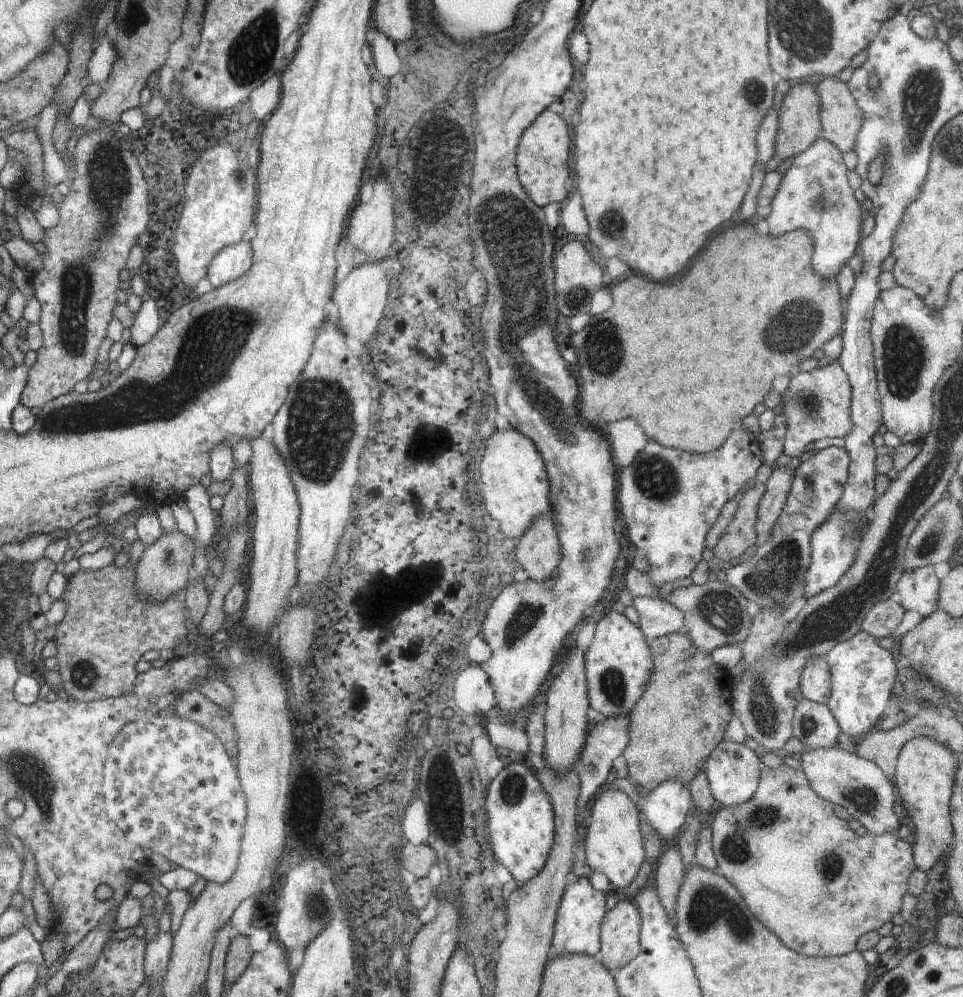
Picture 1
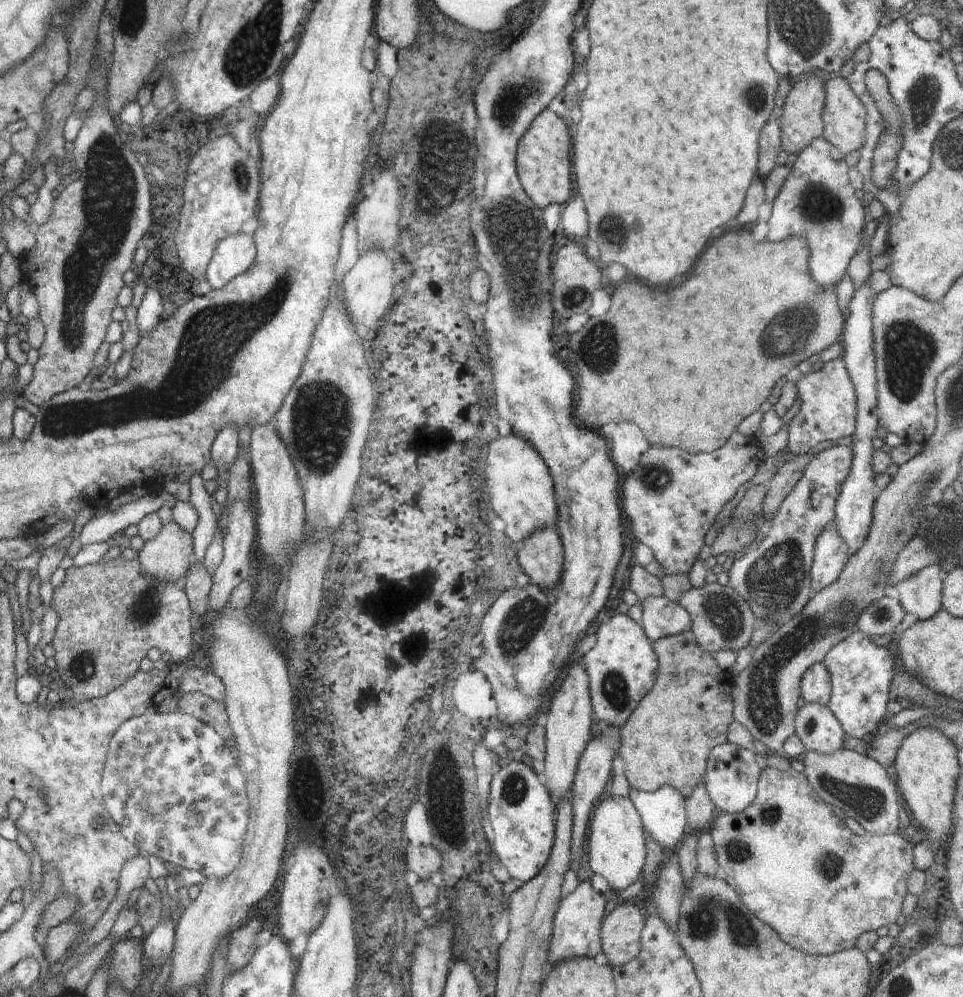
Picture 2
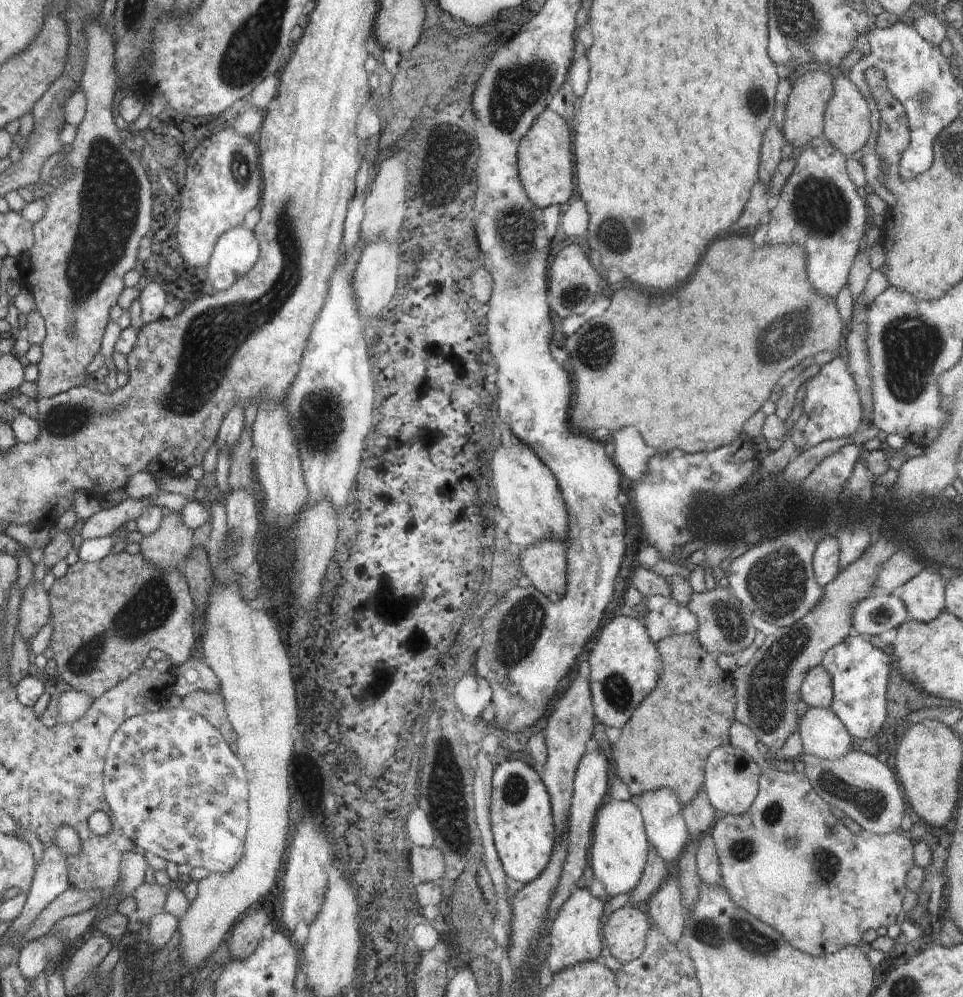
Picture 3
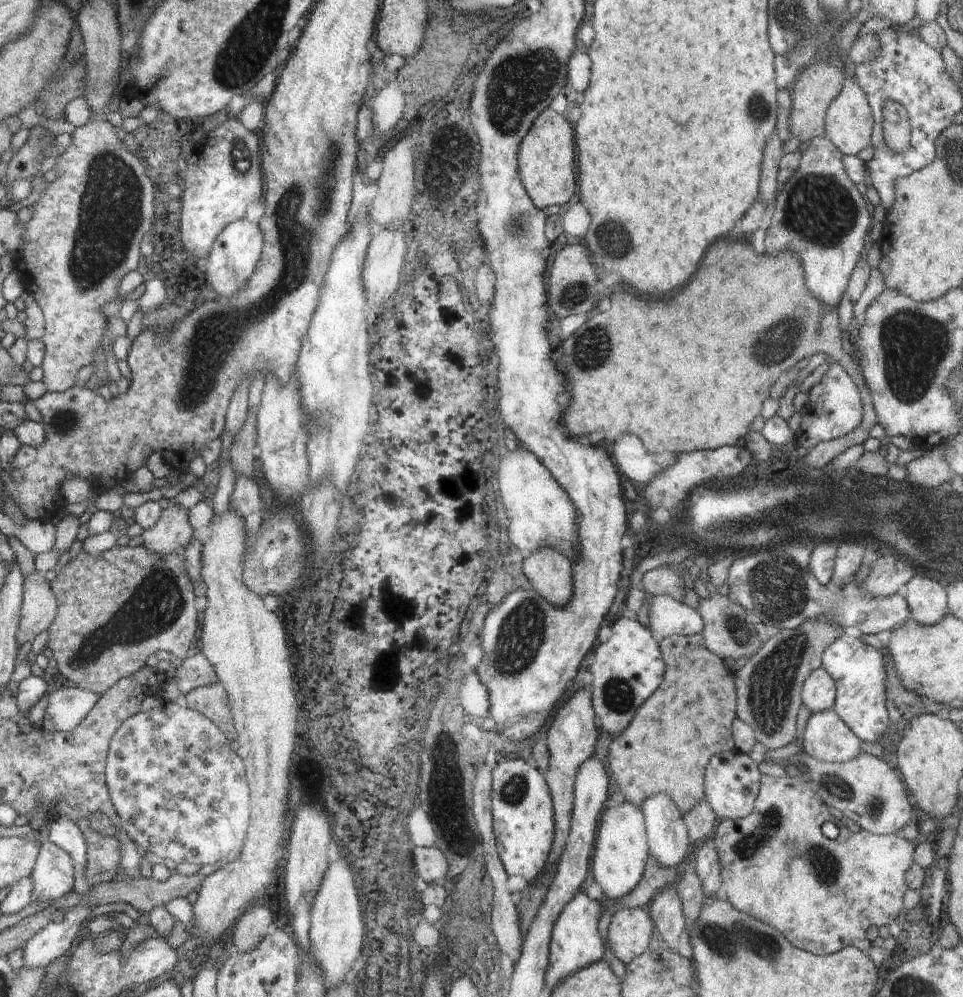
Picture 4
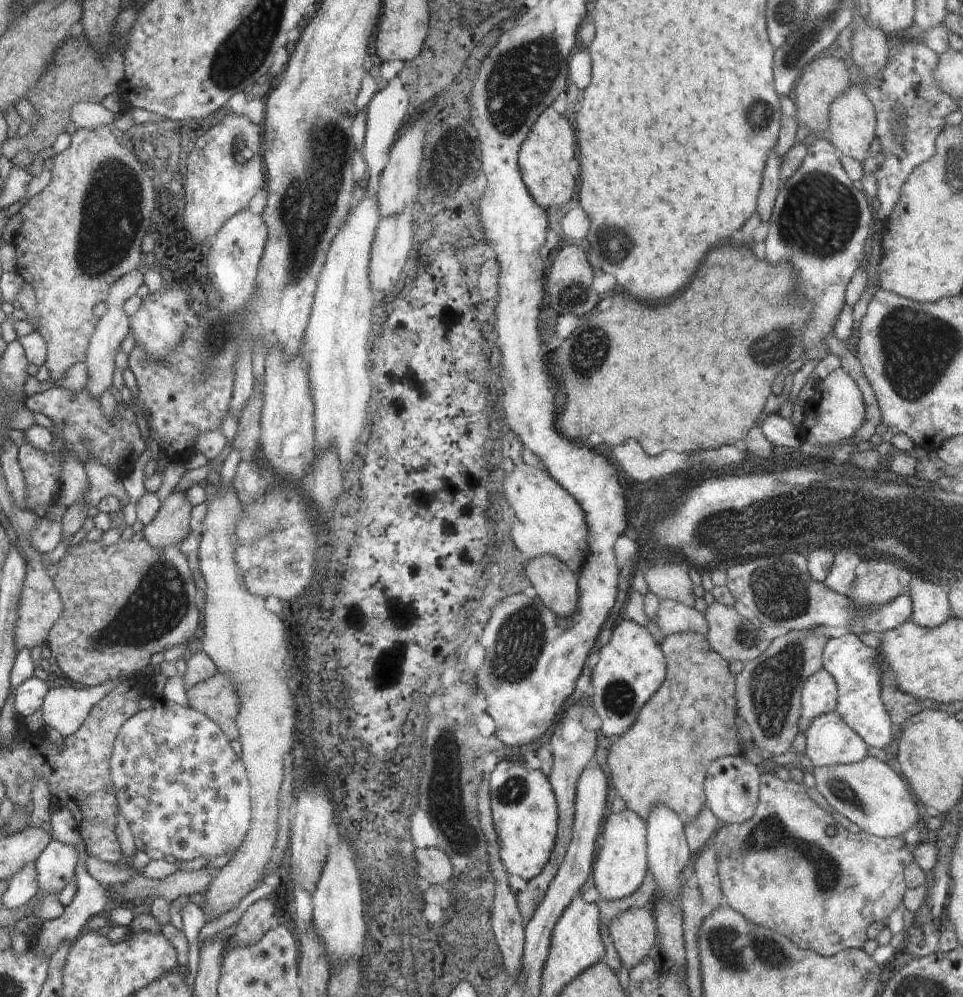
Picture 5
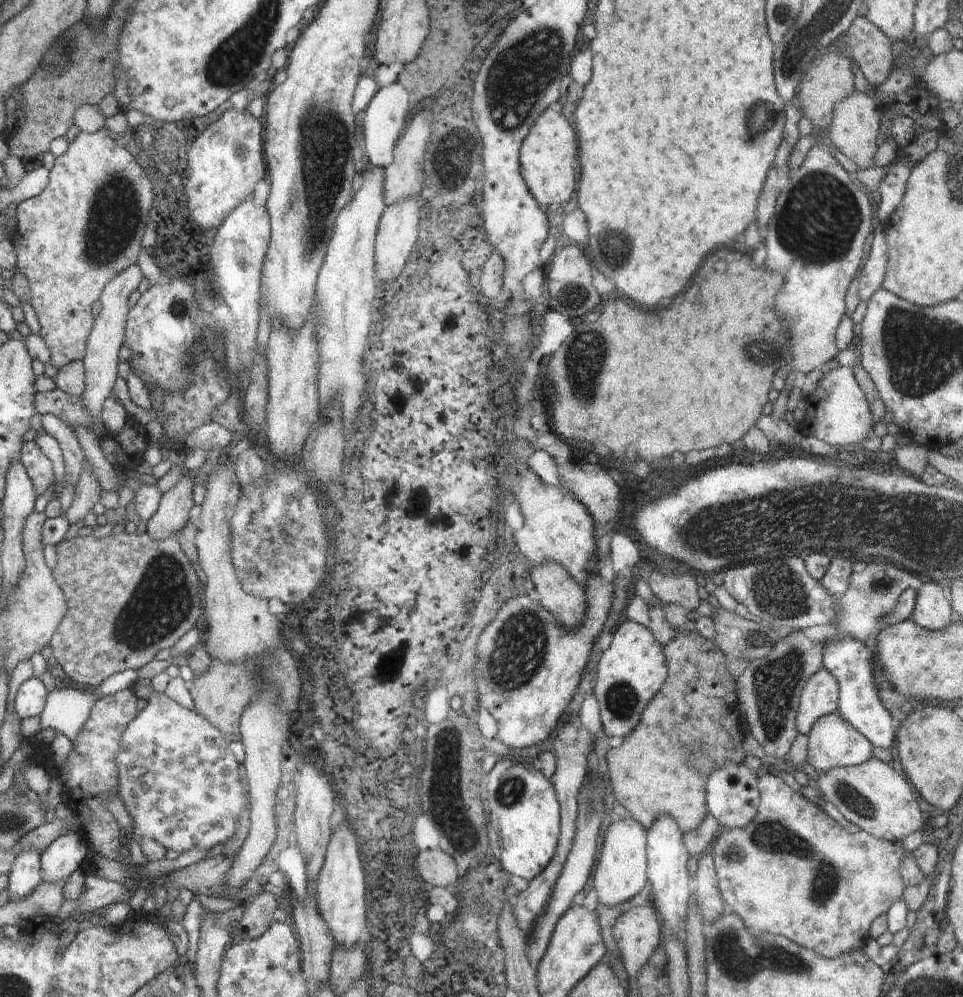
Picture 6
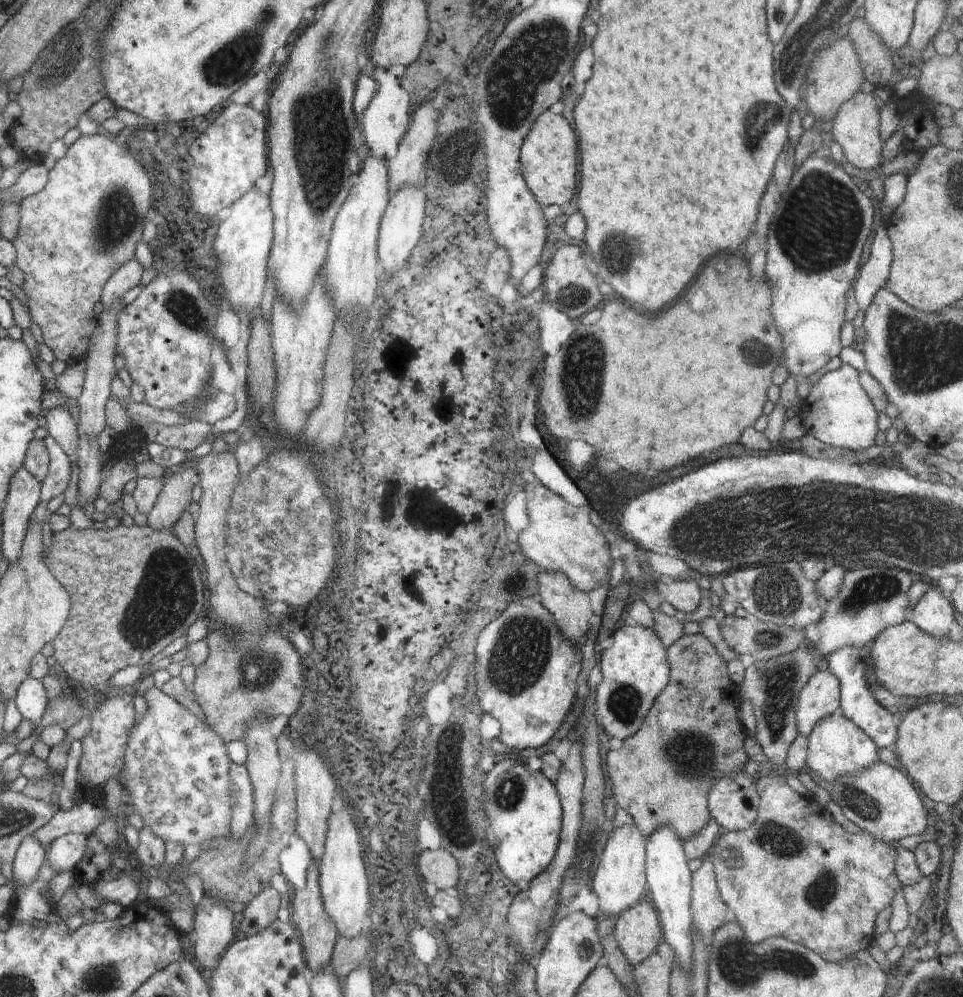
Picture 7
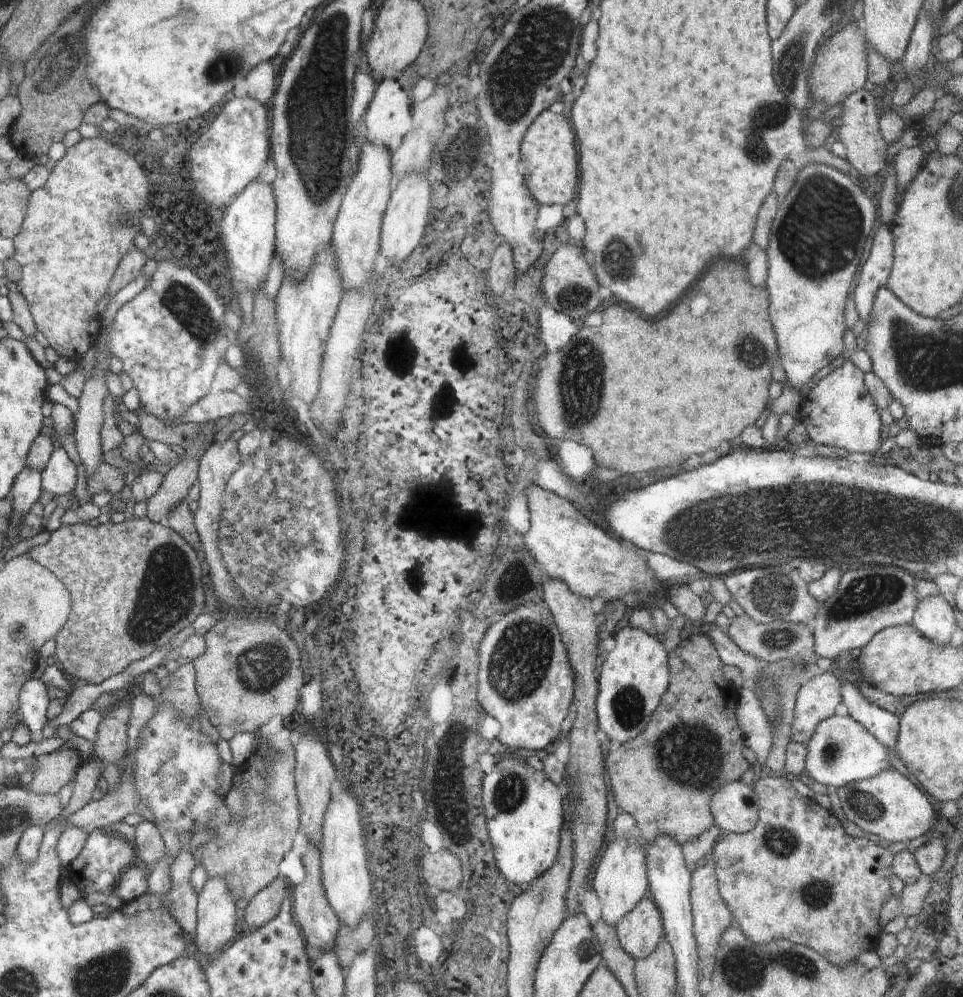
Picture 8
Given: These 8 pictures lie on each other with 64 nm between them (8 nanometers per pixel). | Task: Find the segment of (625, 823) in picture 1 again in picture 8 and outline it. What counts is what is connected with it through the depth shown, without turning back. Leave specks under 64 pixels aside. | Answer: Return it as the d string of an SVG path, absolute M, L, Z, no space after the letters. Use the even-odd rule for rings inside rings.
M615 836L615 839L607 844L606 851L596 866L594 879L590 886L596 891L600 899L602 919L614 926L640 900L649 896L645 855L642 846L636 842L636 838Z

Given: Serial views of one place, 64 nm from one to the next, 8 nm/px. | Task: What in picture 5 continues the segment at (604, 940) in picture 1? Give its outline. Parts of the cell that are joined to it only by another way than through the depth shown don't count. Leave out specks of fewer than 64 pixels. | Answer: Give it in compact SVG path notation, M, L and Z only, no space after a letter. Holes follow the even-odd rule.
M632 907L620 915L609 926L609 936L620 957L621 964L634 968L652 946L658 943L656 918L651 907Z

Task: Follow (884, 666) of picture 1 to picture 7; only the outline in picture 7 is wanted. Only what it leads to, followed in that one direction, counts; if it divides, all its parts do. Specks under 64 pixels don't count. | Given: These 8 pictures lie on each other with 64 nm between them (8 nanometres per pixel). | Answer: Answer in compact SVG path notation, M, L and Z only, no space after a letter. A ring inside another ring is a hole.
M846 646L832 654L824 657L828 663L828 668L831 673L836 676L840 683L840 706L843 710L843 715L852 720L858 728L862 728L878 748L890 748L896 742L898 733L899 720L892 716L883 706L880 706L868 684L866 684L866 671L868 669L868 656L862 648L854 648L854 646Z

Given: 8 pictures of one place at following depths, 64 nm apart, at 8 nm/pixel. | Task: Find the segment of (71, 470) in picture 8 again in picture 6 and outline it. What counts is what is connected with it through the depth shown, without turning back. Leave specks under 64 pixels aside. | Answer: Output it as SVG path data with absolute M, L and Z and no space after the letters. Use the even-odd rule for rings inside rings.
M43 429L38 430L37 433L34 444L38 444L38 448L48 457L54 470L54 482L44 490L40 498L37 498L34 506L34 512L44 512L48 502L58 497L60 490L64 488L64 458L62 458L62 449L57 440L54 440Z

